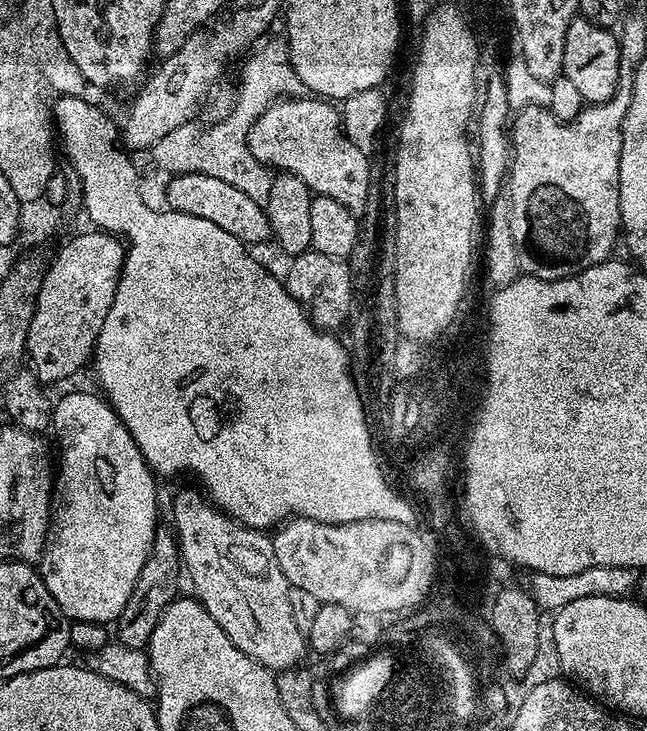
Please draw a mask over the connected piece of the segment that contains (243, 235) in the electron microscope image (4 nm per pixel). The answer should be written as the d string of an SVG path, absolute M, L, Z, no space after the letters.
M201 172L179 173L175 175L167 190L167 204L173 211L205 218L219 226L228 234L233 234L246 246L264 242L272 236L272 223L268 221L263 205L254 202L248 194L231 186L220 178L211 178Z

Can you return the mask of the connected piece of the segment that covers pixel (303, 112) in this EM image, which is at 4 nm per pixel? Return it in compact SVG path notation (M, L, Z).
M281 98L268 107L254 122L248 135L248 149L254 154L259 164L272 170L283 169L293 172L311 192L317 196L334 198L334 202L342 202L351 212L363 213L368 204L368 187L372 184L372 172L368 169L369 157L344 132L342 116L339 111L324 98Z

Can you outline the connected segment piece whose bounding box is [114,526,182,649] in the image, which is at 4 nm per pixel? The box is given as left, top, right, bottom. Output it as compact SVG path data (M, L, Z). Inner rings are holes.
M160 526L156 529L156 541L152 543L150 554L146 558L146 566L142 566L142 574L138 574L138 582L134 582L134 590L130 594L130 602L122 610L120 619L114 628L114 636L119 643L131 648L147 649L150 638L154 634L154 626L162 618L165 610L172 605L181 591L182 559L180 546L173 529Z

